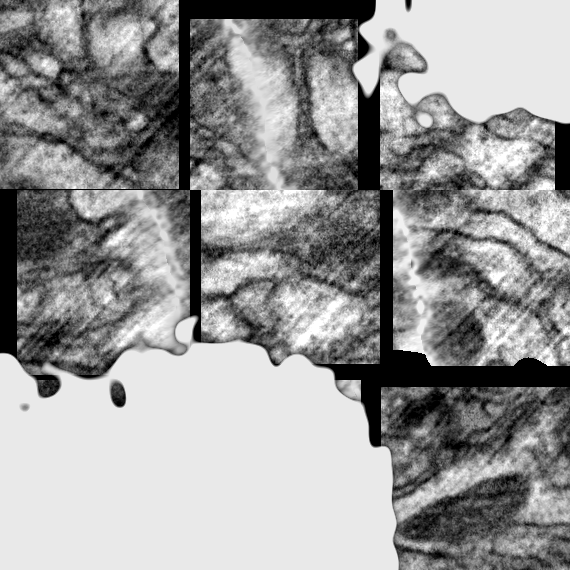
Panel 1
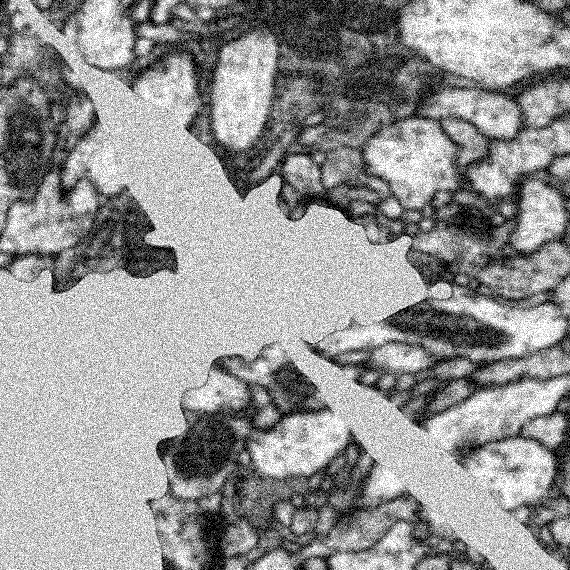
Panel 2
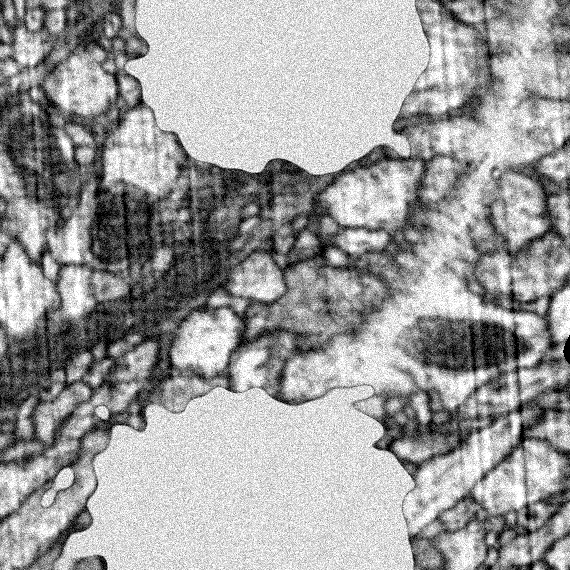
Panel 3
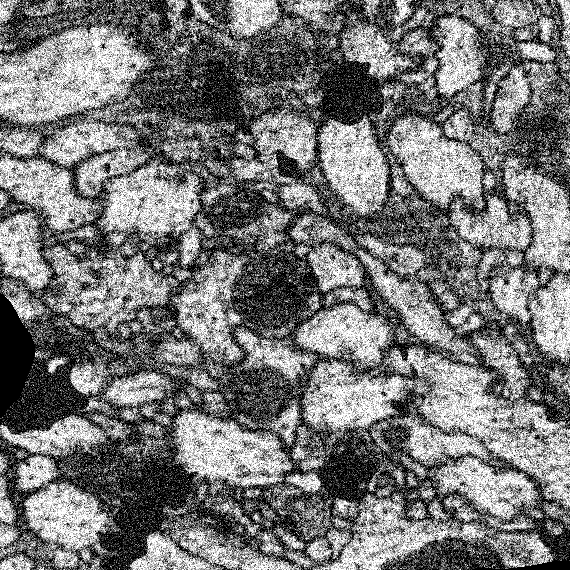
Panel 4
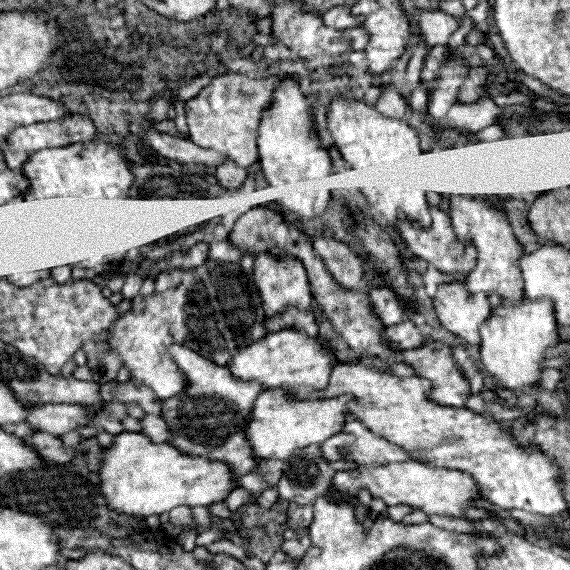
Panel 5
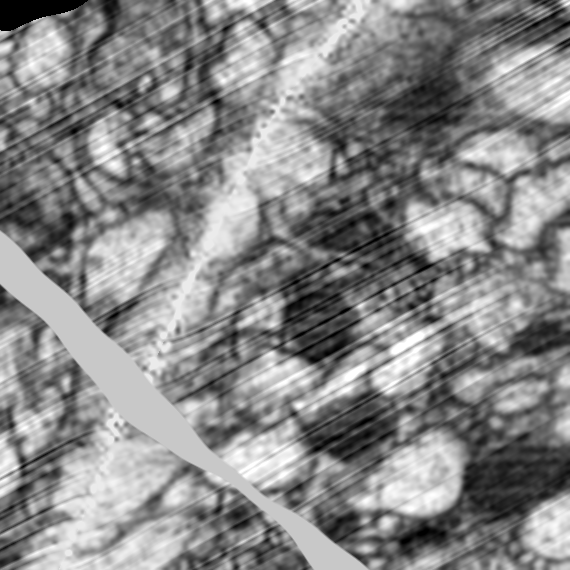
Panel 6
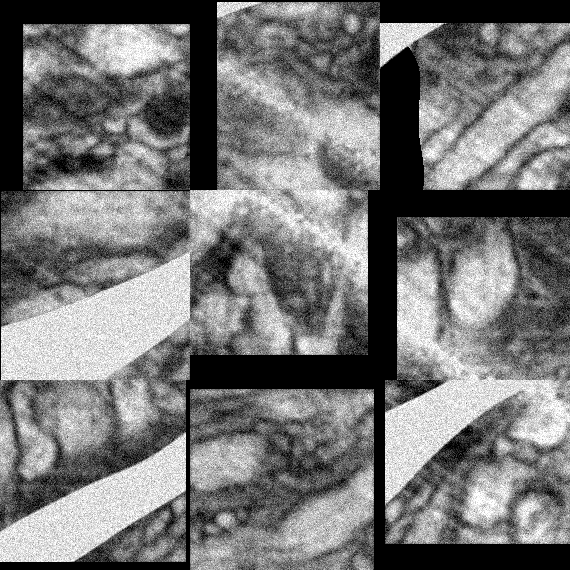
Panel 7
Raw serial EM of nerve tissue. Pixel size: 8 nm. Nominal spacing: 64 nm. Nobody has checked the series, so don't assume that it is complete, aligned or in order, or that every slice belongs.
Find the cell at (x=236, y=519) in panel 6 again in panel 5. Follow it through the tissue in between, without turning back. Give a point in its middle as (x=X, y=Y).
(x=306, y=477)

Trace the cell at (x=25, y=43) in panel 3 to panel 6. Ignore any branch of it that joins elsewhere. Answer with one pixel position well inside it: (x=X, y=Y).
(x=38, y=107)

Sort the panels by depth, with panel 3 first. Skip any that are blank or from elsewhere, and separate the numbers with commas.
3, 7, 1, 2, 4, 5, 6

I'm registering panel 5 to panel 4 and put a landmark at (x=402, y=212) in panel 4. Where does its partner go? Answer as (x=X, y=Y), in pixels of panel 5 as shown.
(x=344, y=207)

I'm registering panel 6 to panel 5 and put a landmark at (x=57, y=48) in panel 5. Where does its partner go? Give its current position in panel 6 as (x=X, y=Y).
(x=450, y=79)

